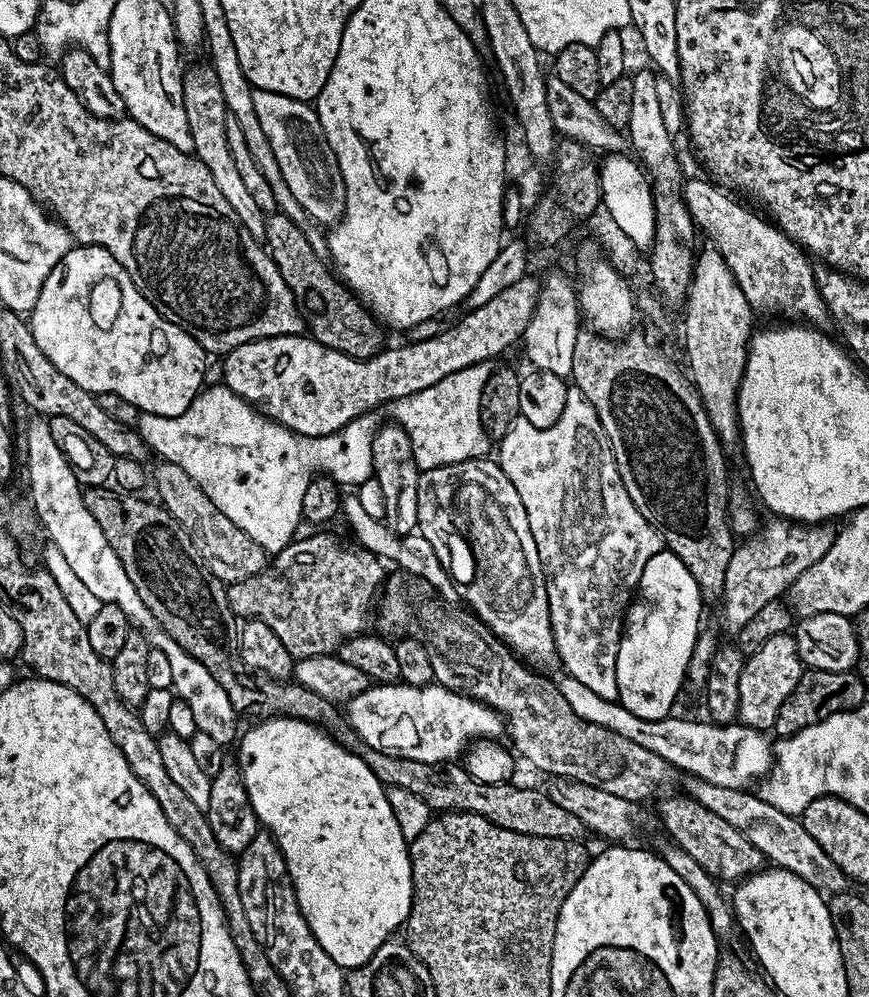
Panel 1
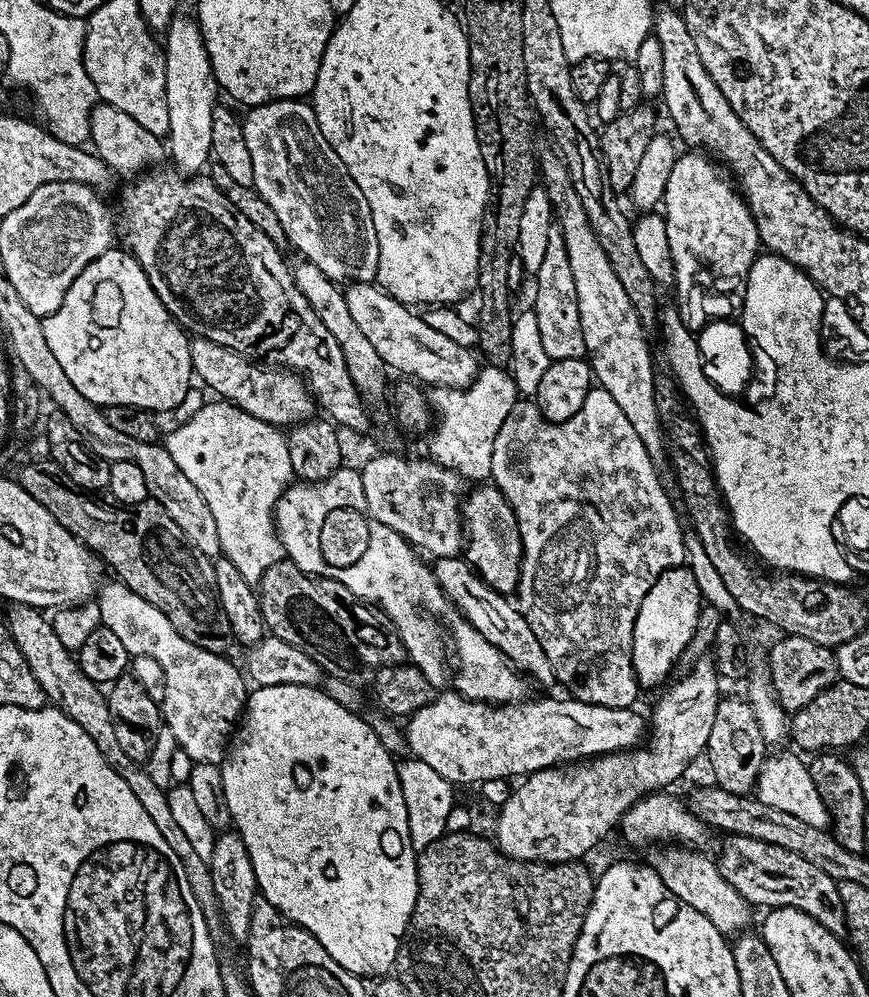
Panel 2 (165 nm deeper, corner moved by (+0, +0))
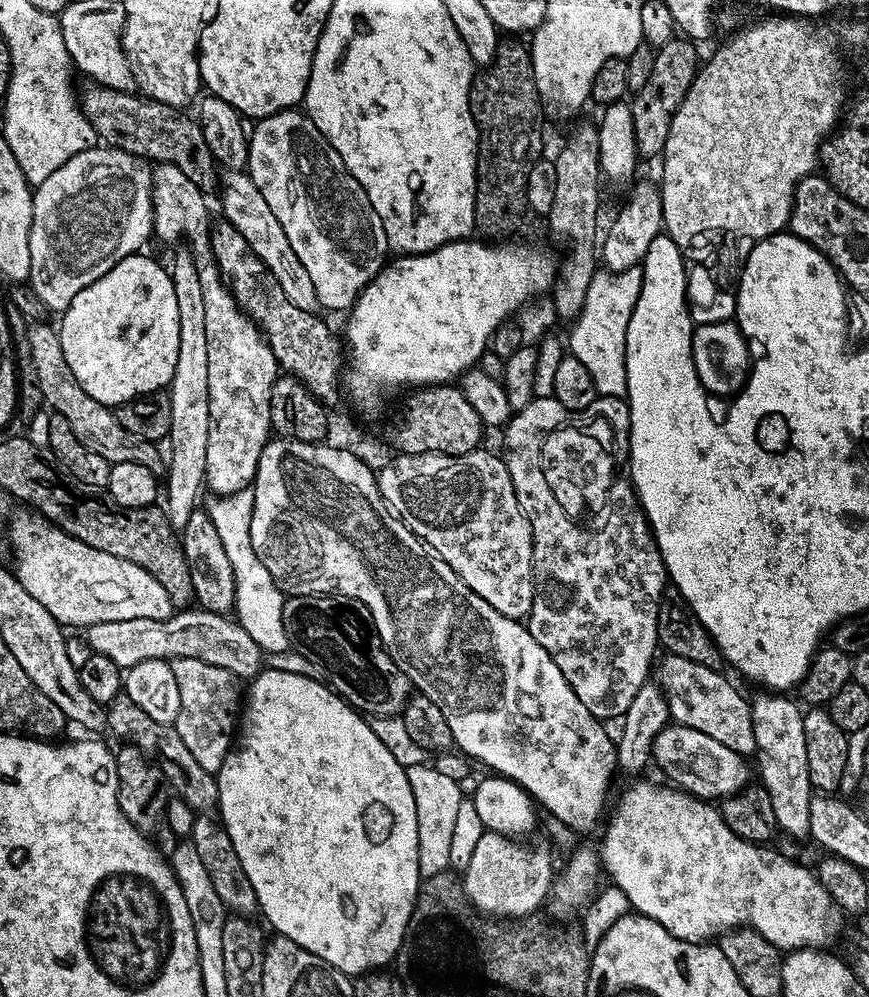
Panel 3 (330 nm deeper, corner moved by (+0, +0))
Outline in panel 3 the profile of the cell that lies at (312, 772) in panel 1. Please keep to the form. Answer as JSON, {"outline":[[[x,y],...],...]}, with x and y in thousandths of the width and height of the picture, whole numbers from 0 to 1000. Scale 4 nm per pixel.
{"outline":[[[310,669],[307,672],[300,672],[296,678],[289,683],[290,686],[284,687],[283,701],[278,706],[278,717],[274,722],[274,733],[269,738],[269,745],[264,750],[260,760],[255,764],[253,773],[247,775],[249,787],[253,793],[253,804],[251,807],[251,818],[255,823],[258,830],[265,837],[265,845],[269,845],[269,857],[274,857],[274,865],[278,865],[278,873],[283,873],[283,881],[288,881],[288,889],[292,889],[292,897],[295,898],[295,906],[298,914],[304,915],[306,922],[313,926],[313,935],[334,941],[338,945],[343,945],[343,949],[348,949],[352,953],[357,953],[357,957],[366,957],[366,961],[371,961],[375,965],[380,965],[380,969],[384,969],[389,973],[394,973],[402,981],[409,981],[415,977],[422,977],[429,973],[437,973],[443,970],[442,966],[450,964],[456,956],[460,953],[460,946],[465,944],[465,934],[470,932],[470,923],[474,920],[474,911],[479,908],[479,900],[484,894],[486,880],[481,873],[481,816],[476,812],[476,796],[472,792],[472,784],[467,771],[453,762],[451,756],[435,742],[435,737],[430,736],[425,723],[420,721],[415,715],[411,714],[405,707],[399,706],[394,699],[388,698],[376,686],[367,681],[360,680],[358,677],[349,674],[329,675],[325,672]]]}

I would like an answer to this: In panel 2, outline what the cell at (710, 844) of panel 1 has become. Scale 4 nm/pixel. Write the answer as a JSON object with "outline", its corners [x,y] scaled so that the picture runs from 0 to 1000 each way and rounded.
{"outline":[[[857,839],[832,840],[833,848],[826,858],[826,870],[831,881],[854,897],[862,908],[876,907],[879,913],[891,911],[913,911],[923,913],[923,917],[932,917],[937,925],[946,925],[955,937],[970,940],[976,934],[974,917],[969,901],[964,901],[964,885],[941,873],[923,857],[914,857],[914,853],[900,853],[900,849],[891,849],[886,845],[872,845]]]}

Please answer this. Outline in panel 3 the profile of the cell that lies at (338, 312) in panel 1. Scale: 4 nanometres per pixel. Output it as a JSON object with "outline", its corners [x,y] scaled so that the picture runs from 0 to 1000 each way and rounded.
{"outline":[[[105,82],[98,85],[97,89],[91,89],[90,103],[104,126],[108,126],[112,137],[123,147],[135,148],[167,162],[205,166],[205,171],[209,171],[231,193],[250,192],[250,163],[246,154],[242,154],[242,146],[237,146],[229,119],[221,117],[220,120],[215,111],[169,99],[155,91],[142,92]]]}

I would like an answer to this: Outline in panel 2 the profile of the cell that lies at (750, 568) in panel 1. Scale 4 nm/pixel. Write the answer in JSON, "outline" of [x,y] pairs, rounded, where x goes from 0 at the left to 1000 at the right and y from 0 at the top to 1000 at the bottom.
{"outline":[[[818,661],[806,662],[784,682],[778,683],[759,700],[755,706],[755,711],[750,714],[750,722],[748,718],[748,741],[740,748],[733,748],[722,754],[701,754],[699,758],[685,759],[680,764],[667,764],[662,767],[659,774],[648,774],[650,771],[644,768],[634,770],[625,770],[618,774],[611,774],[609,778],[602,779],[597,783],[598,786],[586,793],[582,804],[574,807],[573,814],[575,819],[571,822],[571,839],[568,838],[568,846],[581,859],[586,859],[588,863],[609,863],[612,867],[646,867],[652,863],[667,863],[672,861],[675,855],[685,846],[694,844],[700,839],[699,835],[704,829],[712,827],[725,811],[731,808],[736,802],[743,798],[750,797],[751,794],[757,794],[768,791],[768,786],[773,786],[801,761],[811,757],[815,749],[815,741],[817,740],[817,731],[822,728],[822,712],[826,712],[826,704],[831,700],[829,694],[829,686],[831,687],[831,679],[824,672],[823,665]]]}

